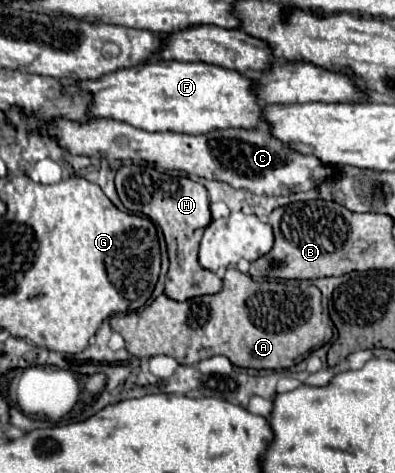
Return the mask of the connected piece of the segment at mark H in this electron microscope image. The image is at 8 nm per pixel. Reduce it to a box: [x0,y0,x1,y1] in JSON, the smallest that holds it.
[115,164,223,302]

